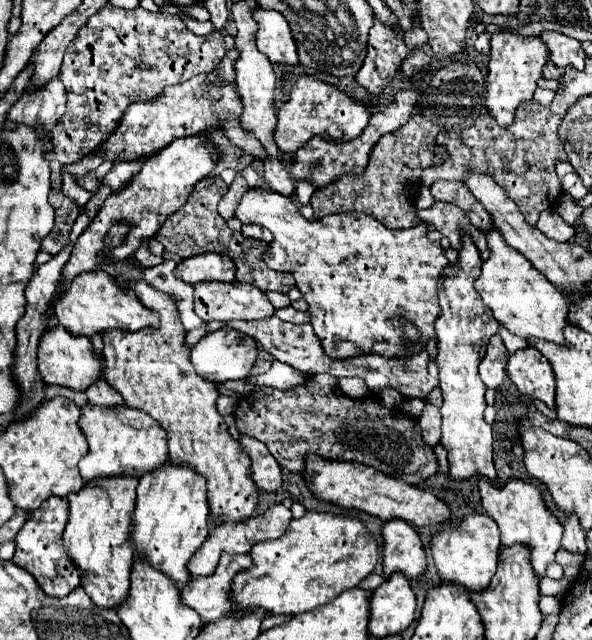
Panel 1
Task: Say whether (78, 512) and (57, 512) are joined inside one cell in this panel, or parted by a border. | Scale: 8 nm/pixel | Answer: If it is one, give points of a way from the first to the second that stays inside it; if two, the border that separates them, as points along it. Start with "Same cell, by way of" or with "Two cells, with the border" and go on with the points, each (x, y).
Two cells, with the border (66, 497), (69, 503), (69, 519), (65, 526), (62, 541), (67, 554), (72, 558), (75, 566), (82, 572), (81, 585)

